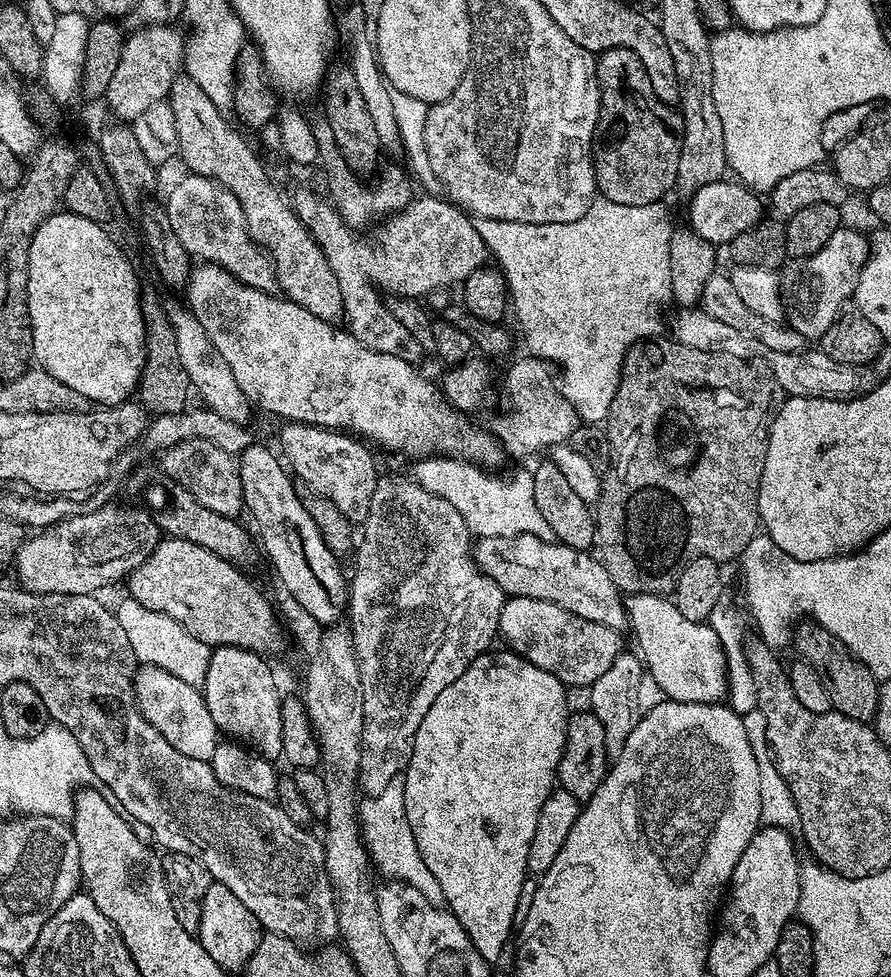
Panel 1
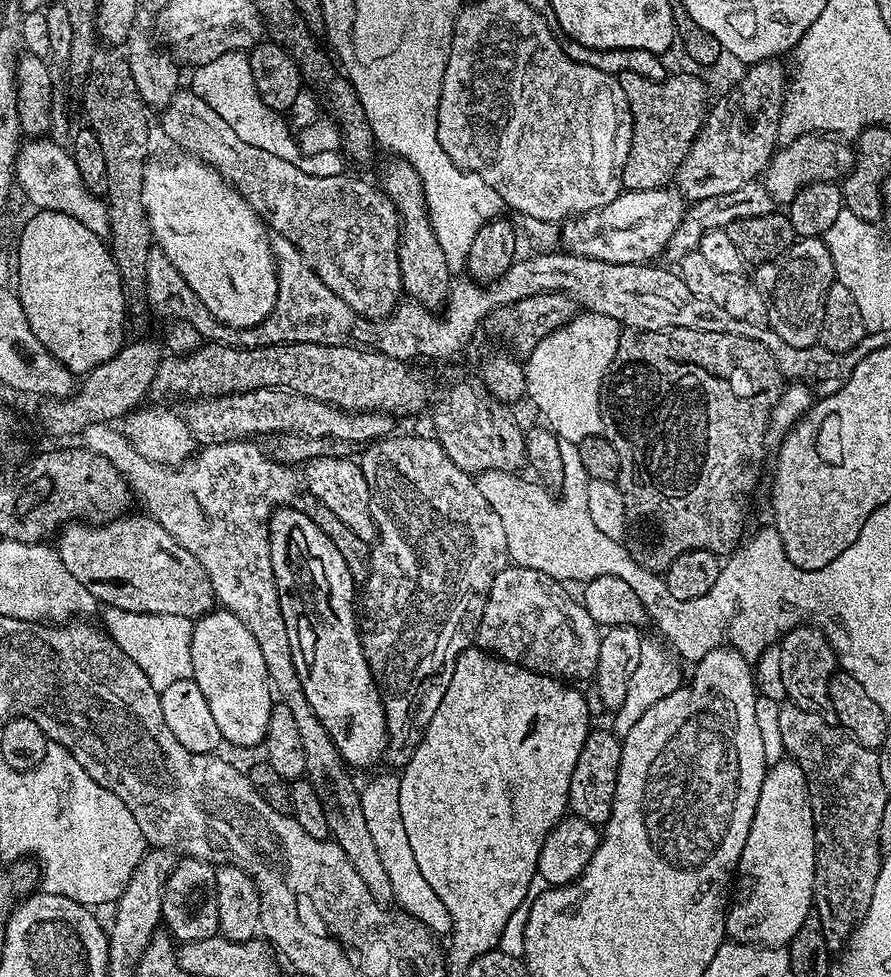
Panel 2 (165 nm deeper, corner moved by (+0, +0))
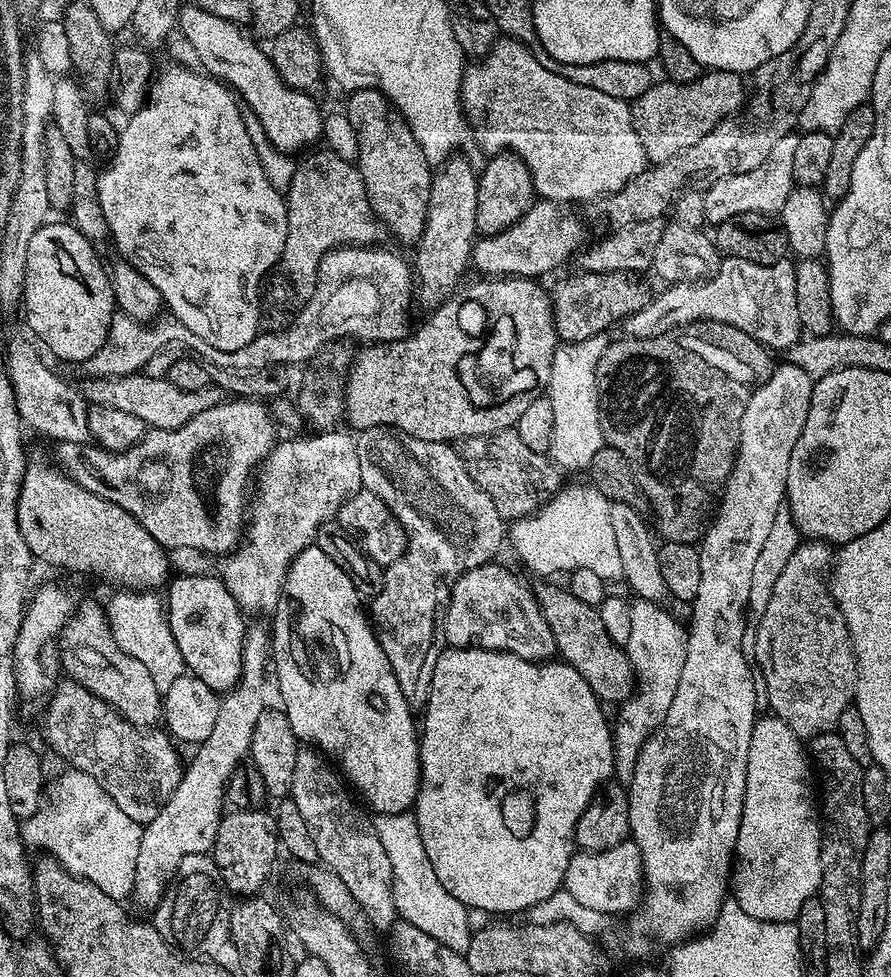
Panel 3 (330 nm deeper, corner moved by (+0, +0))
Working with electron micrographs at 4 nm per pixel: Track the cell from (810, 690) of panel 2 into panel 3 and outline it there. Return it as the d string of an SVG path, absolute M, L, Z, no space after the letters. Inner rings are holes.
M818 540L801 542L790 562L786 562L778 583L774 585L774 594L770 594L766 614L762 614L762 622L758 622L754 664L762 678L766 678L768 708L801 738L836 732L842 714L853 703L856 694L856 655L840 605L830 591L833 563L834 552L829 545Z

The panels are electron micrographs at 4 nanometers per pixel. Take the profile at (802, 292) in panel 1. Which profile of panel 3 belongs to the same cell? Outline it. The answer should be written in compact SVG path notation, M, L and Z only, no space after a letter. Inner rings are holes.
M724 256L720 267L707 280L668 284L665 289L661 296L653 295L642 310L624 317L625 337L652 338L686 324L713 320L750 334L769 350L787 350L802 339L796 265L791 259L785 258L777 264L759 264L746 262L746 258Z

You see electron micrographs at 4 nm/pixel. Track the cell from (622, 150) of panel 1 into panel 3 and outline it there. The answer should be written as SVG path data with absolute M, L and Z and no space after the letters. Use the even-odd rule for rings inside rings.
M708 70L688 83L676 83L669 78L664 82L653 82L646 94L630 104L634 130L652 162L674 158L674 154L686 150L686 146L694 146L698 138L706 138L721 120L736 115L744 107L746 80L739 72Z

